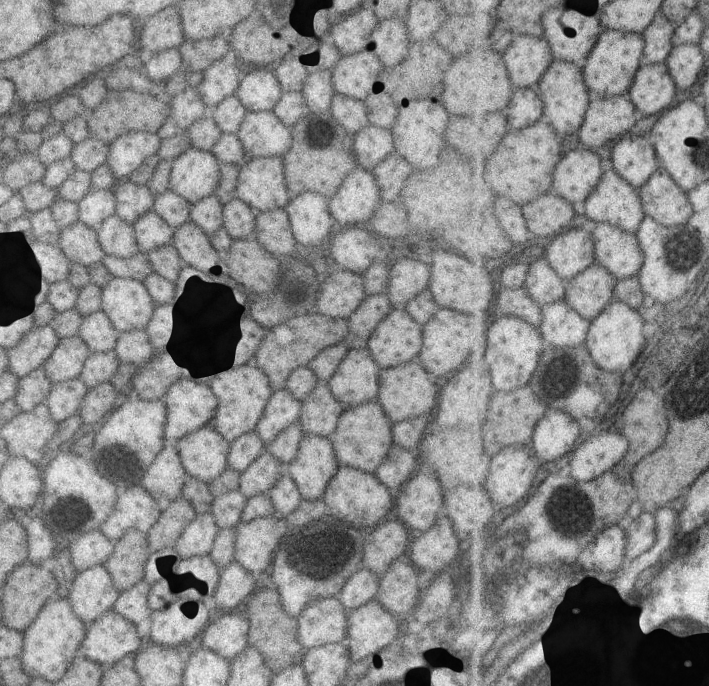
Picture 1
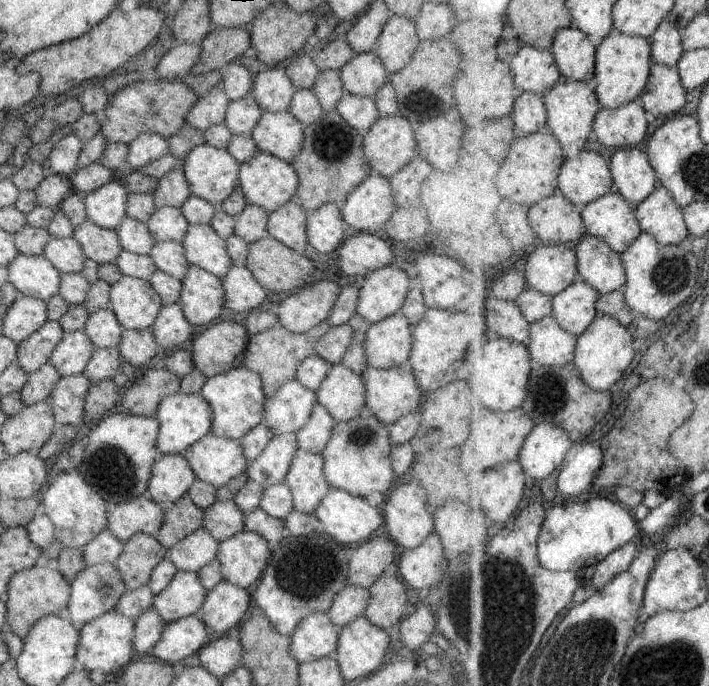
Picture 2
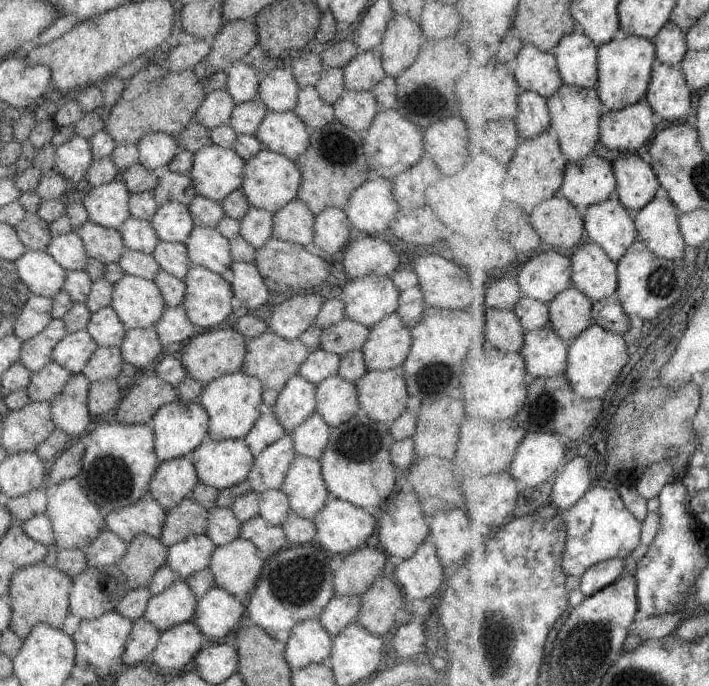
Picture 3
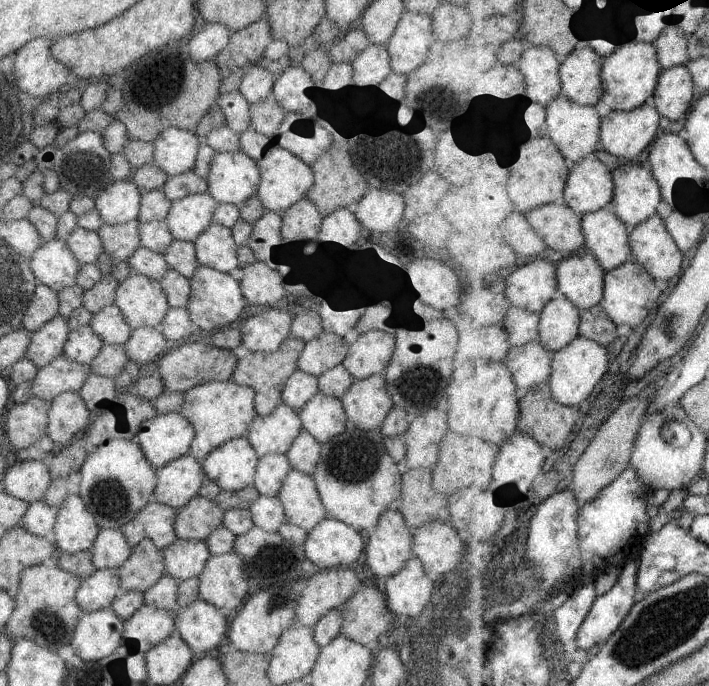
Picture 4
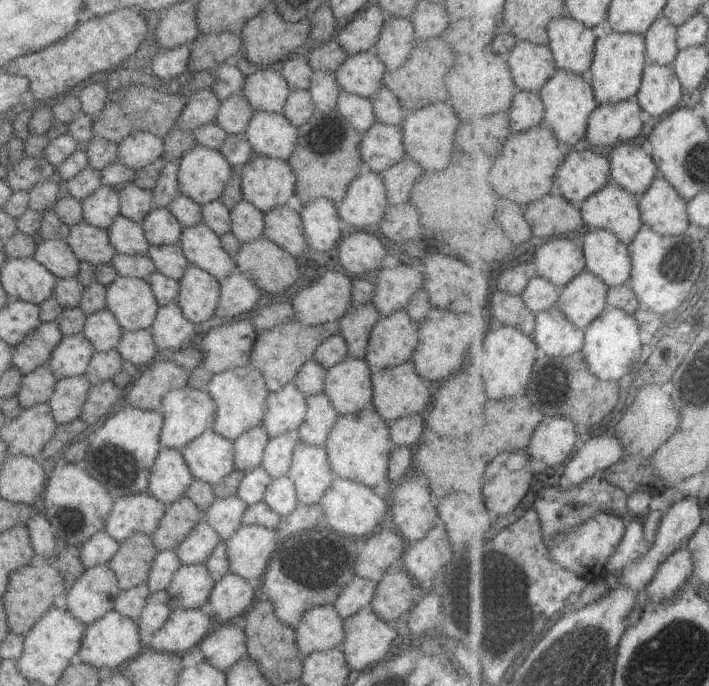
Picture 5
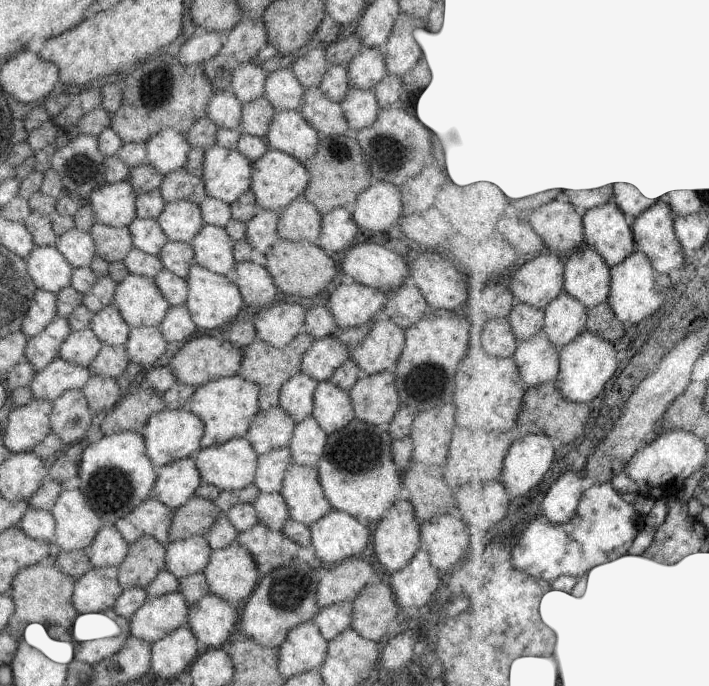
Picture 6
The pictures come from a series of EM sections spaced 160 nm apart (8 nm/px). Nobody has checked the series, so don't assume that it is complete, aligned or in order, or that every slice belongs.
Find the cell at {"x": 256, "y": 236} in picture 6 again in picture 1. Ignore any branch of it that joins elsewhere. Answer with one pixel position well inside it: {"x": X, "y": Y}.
{"x": 238, "y": 220}

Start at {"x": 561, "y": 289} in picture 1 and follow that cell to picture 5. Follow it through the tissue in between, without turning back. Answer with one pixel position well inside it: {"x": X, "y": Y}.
{"x": 541, "y": 295}

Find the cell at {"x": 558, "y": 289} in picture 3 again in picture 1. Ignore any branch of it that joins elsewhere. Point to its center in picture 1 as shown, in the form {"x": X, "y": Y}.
{"x": 571, "y": 253}

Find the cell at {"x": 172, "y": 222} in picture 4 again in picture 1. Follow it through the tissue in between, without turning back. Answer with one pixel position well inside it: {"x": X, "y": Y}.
{"x": 150, "y": 230}

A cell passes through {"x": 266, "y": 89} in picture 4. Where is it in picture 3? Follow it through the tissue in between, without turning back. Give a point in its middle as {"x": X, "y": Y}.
{"x": 241, "y": 82}

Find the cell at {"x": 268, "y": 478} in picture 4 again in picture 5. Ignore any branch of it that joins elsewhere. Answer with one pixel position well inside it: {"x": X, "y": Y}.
{"x": 276, "y": 459}

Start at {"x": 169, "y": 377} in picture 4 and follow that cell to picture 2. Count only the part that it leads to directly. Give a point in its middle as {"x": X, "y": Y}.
{"x": 215, "y": 349}

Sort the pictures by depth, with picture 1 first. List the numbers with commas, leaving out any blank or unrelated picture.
1, 5, 2, 3, 6, 4

